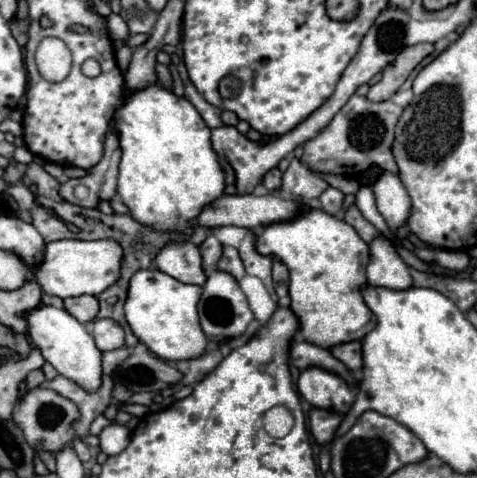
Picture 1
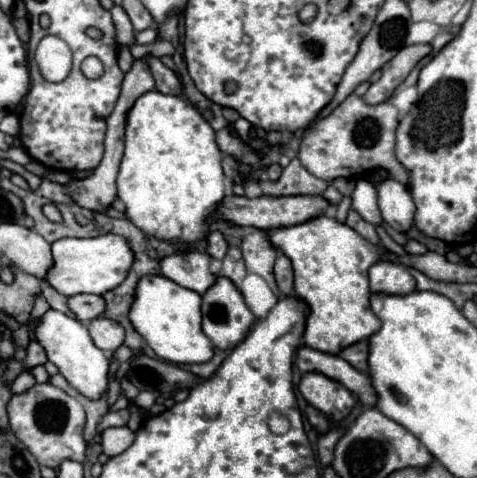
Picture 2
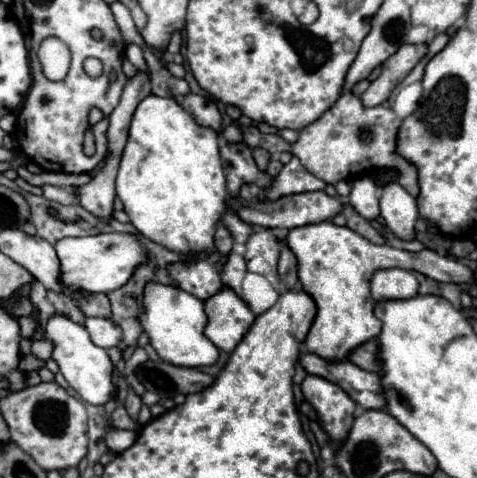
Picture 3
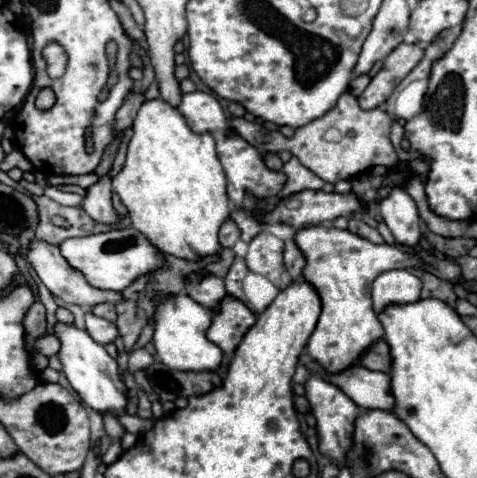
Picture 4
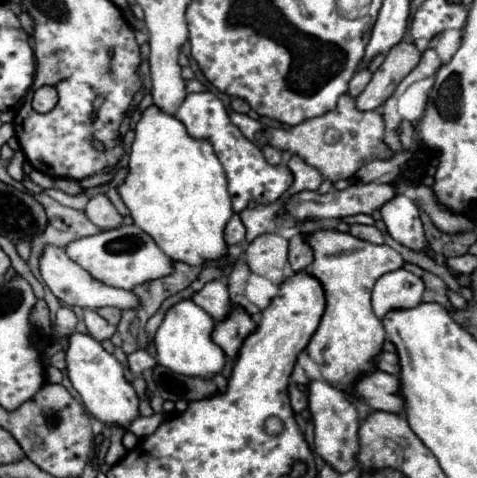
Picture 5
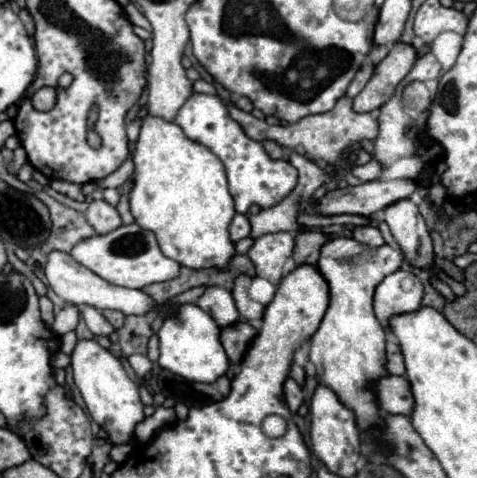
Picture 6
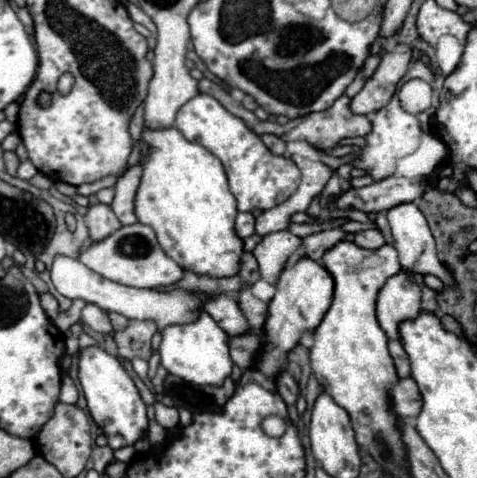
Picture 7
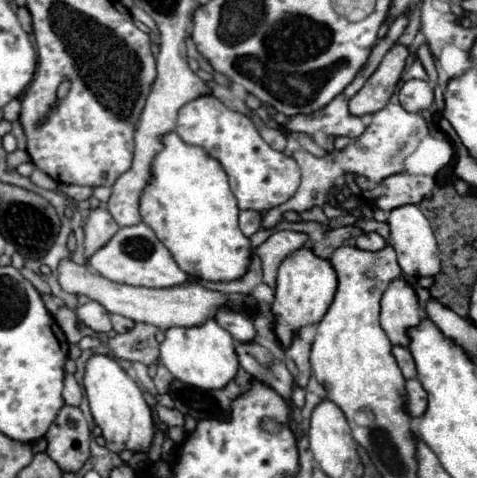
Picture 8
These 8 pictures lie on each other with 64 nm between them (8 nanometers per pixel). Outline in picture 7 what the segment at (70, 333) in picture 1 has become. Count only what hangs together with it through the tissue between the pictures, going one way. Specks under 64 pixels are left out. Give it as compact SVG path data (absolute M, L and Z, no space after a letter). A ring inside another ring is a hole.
M98 346L82 350L78 380L80 380L84 396L88 400L88 410L92 414L94 422L104 430L104 436L112 450L118 450L124 446L134 446L146 434L146 430L148 430L146 404L142 402L132 376L122 368L118 358L106 354Z

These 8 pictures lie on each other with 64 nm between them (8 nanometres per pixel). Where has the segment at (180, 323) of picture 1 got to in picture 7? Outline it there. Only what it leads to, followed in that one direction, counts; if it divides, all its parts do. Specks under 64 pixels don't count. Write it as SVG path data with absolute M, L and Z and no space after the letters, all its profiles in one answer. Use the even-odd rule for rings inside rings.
M202 312L196 322L164 328L158 352L162 358L162 366L172 376L178 376L188 384L220 386L232 374L234 368L228 352L228 334L206 312Z

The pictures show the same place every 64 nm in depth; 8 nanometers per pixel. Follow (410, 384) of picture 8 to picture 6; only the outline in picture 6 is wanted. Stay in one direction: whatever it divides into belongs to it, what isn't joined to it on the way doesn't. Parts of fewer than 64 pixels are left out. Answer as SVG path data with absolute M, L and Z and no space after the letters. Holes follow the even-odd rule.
M386 376L374 384L374 390L378 394L378 404L384 412L402 414L402 416L412 414L414 396L412 396L412 388L406 378Z

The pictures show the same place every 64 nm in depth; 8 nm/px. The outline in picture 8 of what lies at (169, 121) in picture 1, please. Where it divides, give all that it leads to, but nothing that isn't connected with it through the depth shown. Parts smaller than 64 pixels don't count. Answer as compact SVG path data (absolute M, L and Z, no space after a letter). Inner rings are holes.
M172 132L164 136L164 150L152 162L152 180L146 186L140 200L142 222L148 224L160 242L172 252L178 266L194 280L238 280L244 276L248 268L248 260L252 256L250 238L240 232L238 226L238 204L228 186L228 176L218 160L206 154L204 148L188 146L182 138Z

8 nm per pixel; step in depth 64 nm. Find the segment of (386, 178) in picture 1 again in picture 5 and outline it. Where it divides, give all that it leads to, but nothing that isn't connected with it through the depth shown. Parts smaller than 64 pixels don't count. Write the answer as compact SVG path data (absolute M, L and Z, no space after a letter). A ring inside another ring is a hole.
M398 194L390 202L386 202L380 208L380 212L388 234L396 242L416 252L424 252L428 248L428 240L424 236L424 228L420 220L420 210L410 198Z

